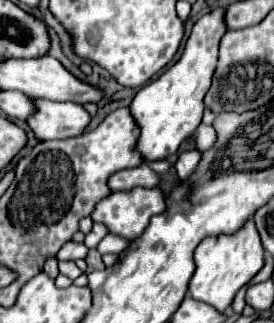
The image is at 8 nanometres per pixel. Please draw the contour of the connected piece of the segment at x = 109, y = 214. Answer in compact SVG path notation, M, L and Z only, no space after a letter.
M134 187L128 191L112 191L96 203L92 221L106 225L108 233L122 239L134 239L148 227L152 215L164 211L164 195L160 189Z

